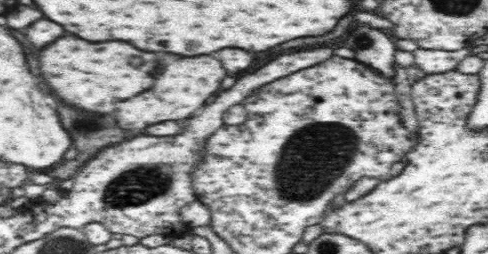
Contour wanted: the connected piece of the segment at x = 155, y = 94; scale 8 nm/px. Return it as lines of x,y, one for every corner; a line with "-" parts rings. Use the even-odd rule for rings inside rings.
161,55
163,59
159,61
159,73
155,75
155,83
149,91
143,91
135,95
133,99
127,99
119,103
119,109
113,113
117,125
125,131
133,129
145,129
153,123
161,121
179,121
179,119
189,119
195,109
199,109
215,91
219,91
221,81
227,77
225,71
221,69
223,65
209,57
179,57
179,55

